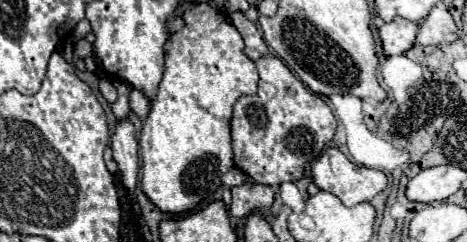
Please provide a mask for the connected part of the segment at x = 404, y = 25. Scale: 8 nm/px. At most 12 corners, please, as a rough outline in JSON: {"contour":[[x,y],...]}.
{"contour":[[396,17],[380,27],[384,55],[402,55],[418,23]]}

